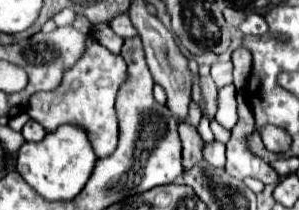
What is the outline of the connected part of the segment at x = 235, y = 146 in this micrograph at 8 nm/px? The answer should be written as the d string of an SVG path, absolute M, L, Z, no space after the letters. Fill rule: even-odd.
M238 94L238 114L240 122L232 130L232 140L226 144L226 172L238 180L256 178L264 184L278 182L278 174L248 148L247 138L255 130L255 120L250 104L242 94Z

